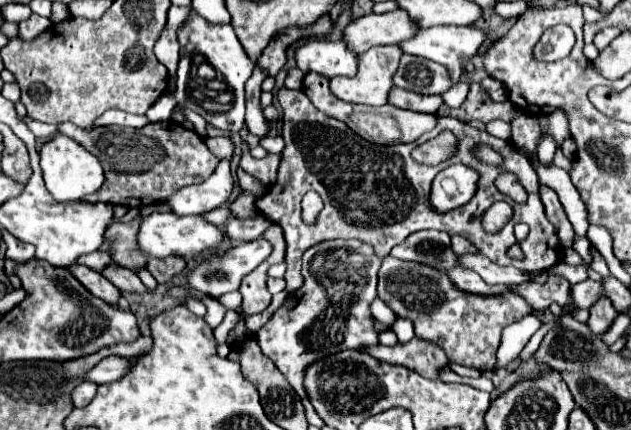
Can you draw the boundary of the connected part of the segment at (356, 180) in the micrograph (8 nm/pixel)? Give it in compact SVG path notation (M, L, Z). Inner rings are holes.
M282 88L276 94L282 110L284 110L284 132L282 138L286 142L282 150L282 162L280 162L280 176L270 190L256 200L256 210L264 214L268 220L278 224L284 230L286 238L286 264L288 270L284 274L286 280L286 292L292 294L296 288L302 286L302 274L300 274L300 260L302 254L312 248L312 244L320 244L324 240L334 240L334 238L356 238L364 240L374 246L378 256L386 256L396 244L400 244L408 234L424 230L424 228L434 228L448 232L450 236L460 234L468 238L484 256L488 256L496 264L504 266L516 266L524 272L538 272L538 270L548 270L558 262L558 238L554 232L554 226L546 220L544 216L544 206L538 196L538 176L530 164L530 160L514 150L512 144L506 140L500 140L488 132L476 130L468 126L466 122L460 122L452 116L440 116L436 120L436 128L432 132L426 132L420 136L420 140L410 142L410 144L400 144L400 146L376 146L366 142L364 138L356 136L344 122L336 118L324 116L314 104L304 96L302 90L290 90ZM440 130L450 130L456 136L458 142L458 152L438 164L436 168L422 168L410 158L410 150L416 148L420 142L426 142L434 138ZM474 142L486 142L494 146L496 152L504 156L504 166L512 164L508 170L520 180L524 190L528 192L528 200L524 204L514 202L506 194L500 194L496 188L494 180L498 178L500 170L480 164L474 160L468 152L470 144ZM306 148L306 156L304 150ZM450 164L464 164L468 168L474 168L480 178L478 178L478 190L474 198L446 214L436 214L428 206L428 194L430 194L430 184L432 178L442 170L448 168ZM306 192L318 192L324 202L324 210L318 214L318 224L316 226L300 226L300 202ZM504 200L514 208L514 216L498 234L486 234L480 226L480 214L492 204ZM524 222L530 226L528 238L520 244L524 258L522 260L512 260L506 252L512 244L516 244L514 238L514 224Z

